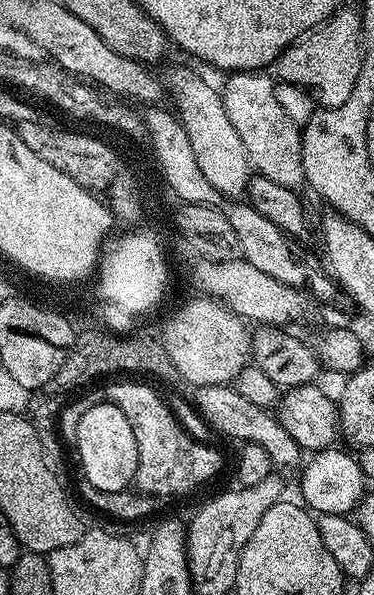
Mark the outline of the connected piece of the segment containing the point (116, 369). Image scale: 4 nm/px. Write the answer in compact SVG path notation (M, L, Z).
M104 329L96 331L82 330L75 336L74 345L69 351L68 359L61 365L56 375L44 386L47 395L65 395L64 393L98 375L148 375L166 383L178 383L179 376L175 364L168 356L168 351L159 338L132 333L115 334Z

